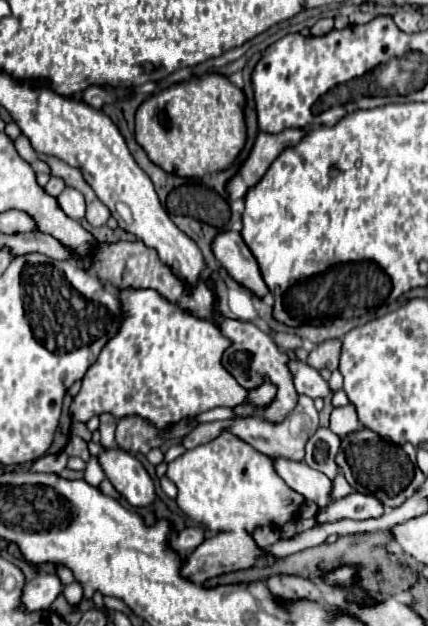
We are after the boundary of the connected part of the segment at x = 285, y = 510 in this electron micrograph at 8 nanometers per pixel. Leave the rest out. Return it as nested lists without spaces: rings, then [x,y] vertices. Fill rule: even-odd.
[[[230,433],[186,451],[172,463],[166,473],[178,487],[178,507],[196,523],[204,523],[210,531],[246,529],[252,533],[258,525],[282,527],[298,515],[304,497],[294,493],[274,471],[272,459],[258,453],[248,443]]]

